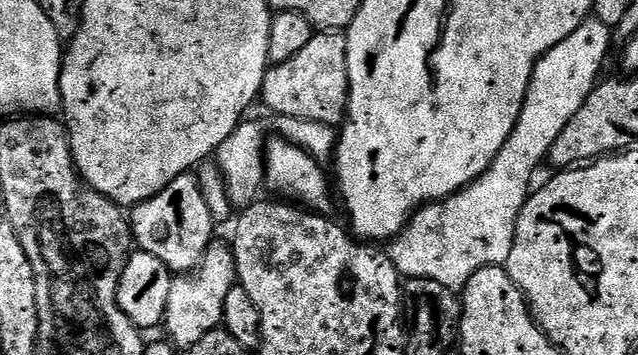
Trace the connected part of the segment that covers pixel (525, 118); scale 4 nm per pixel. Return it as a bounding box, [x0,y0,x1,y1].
[388,18,612,290]

